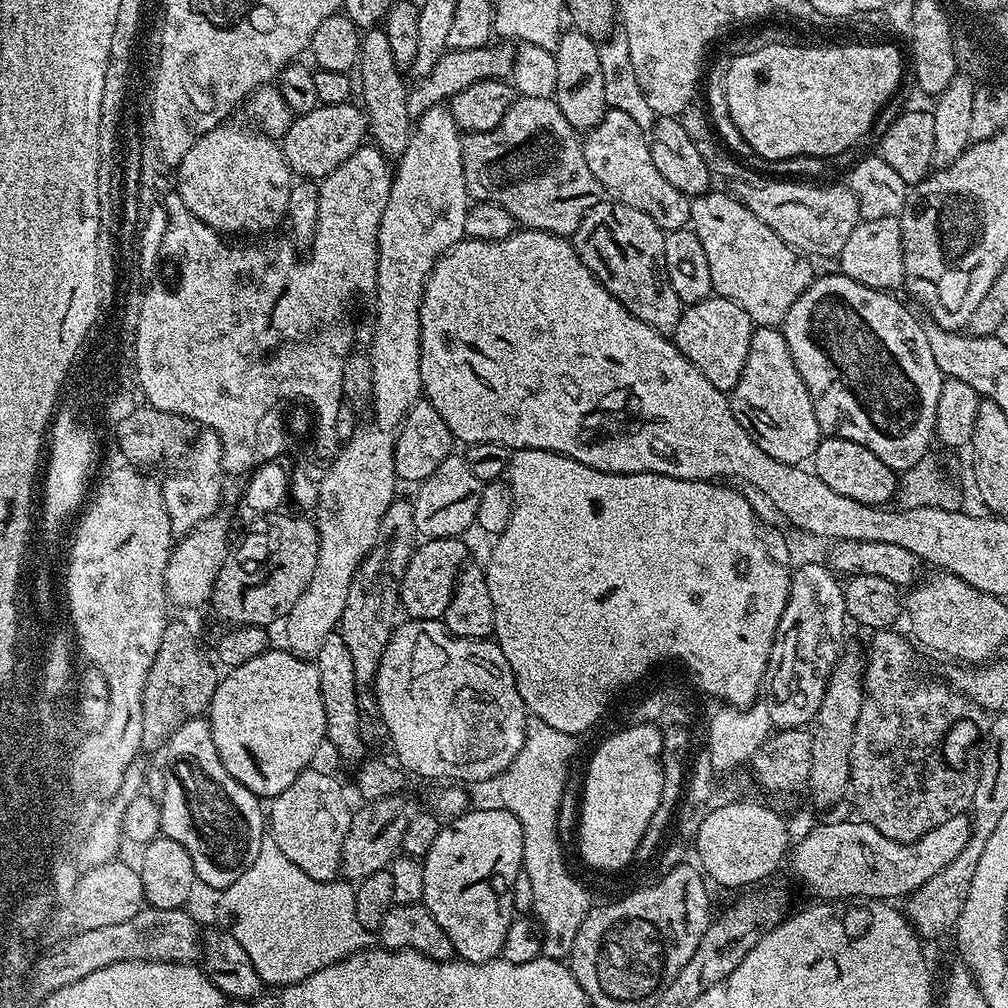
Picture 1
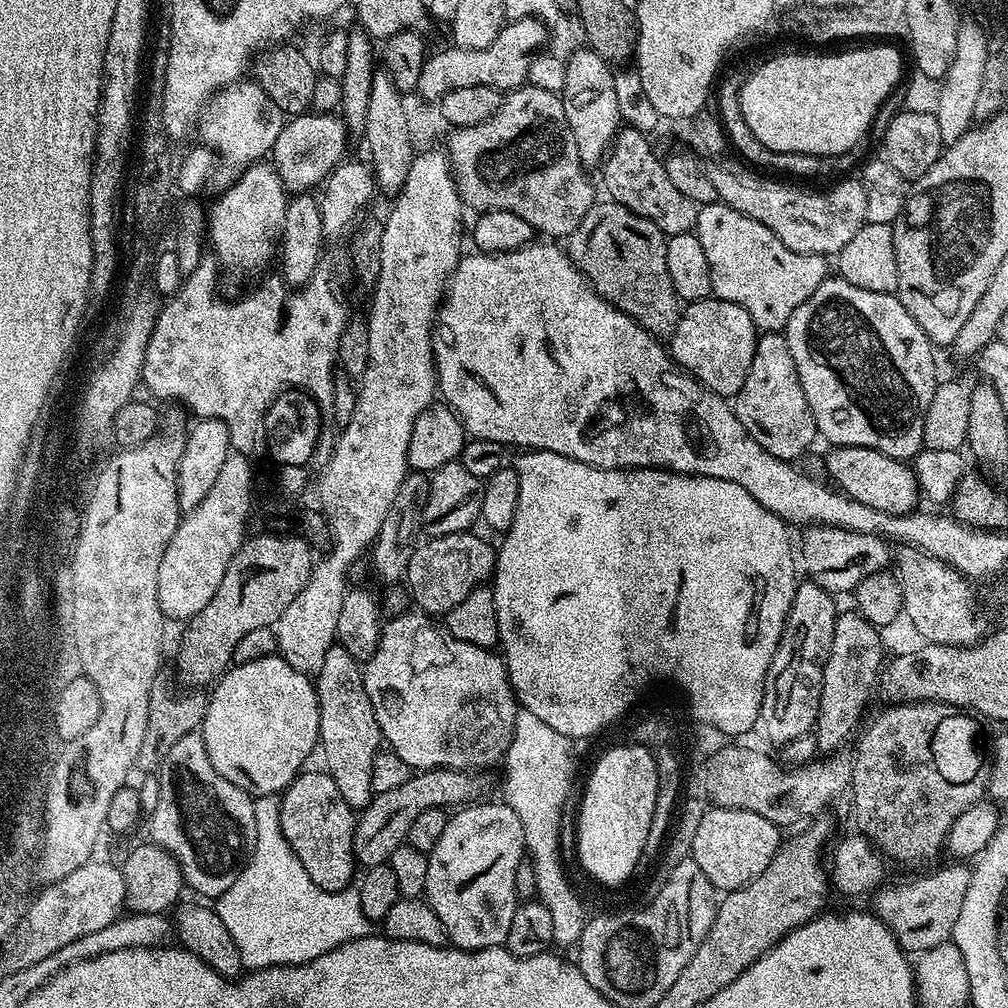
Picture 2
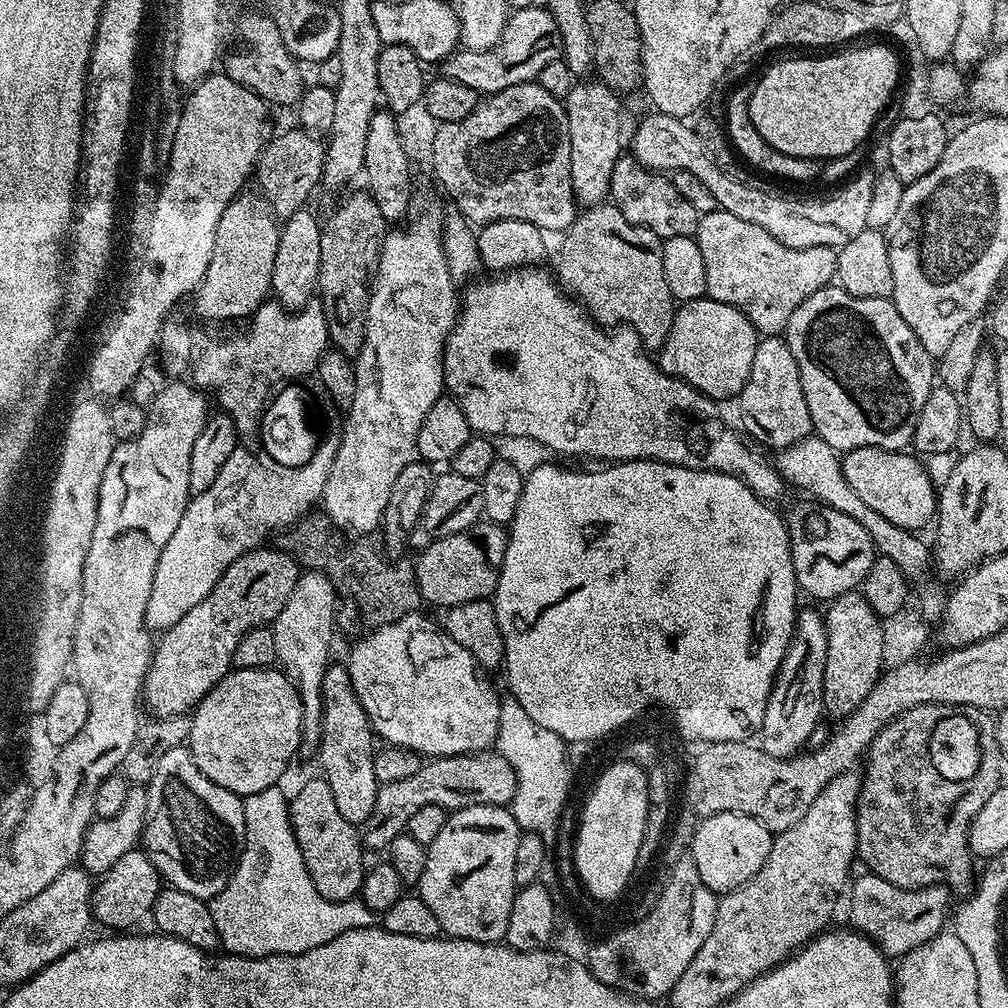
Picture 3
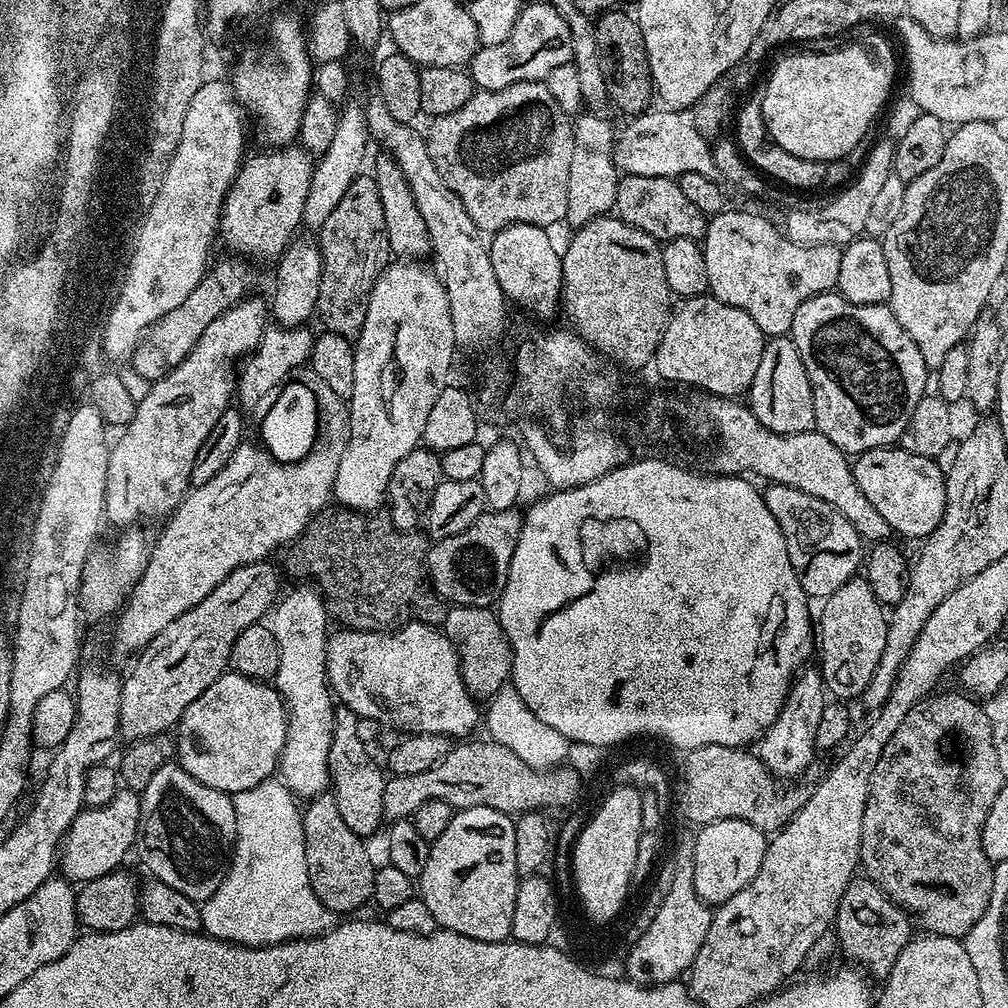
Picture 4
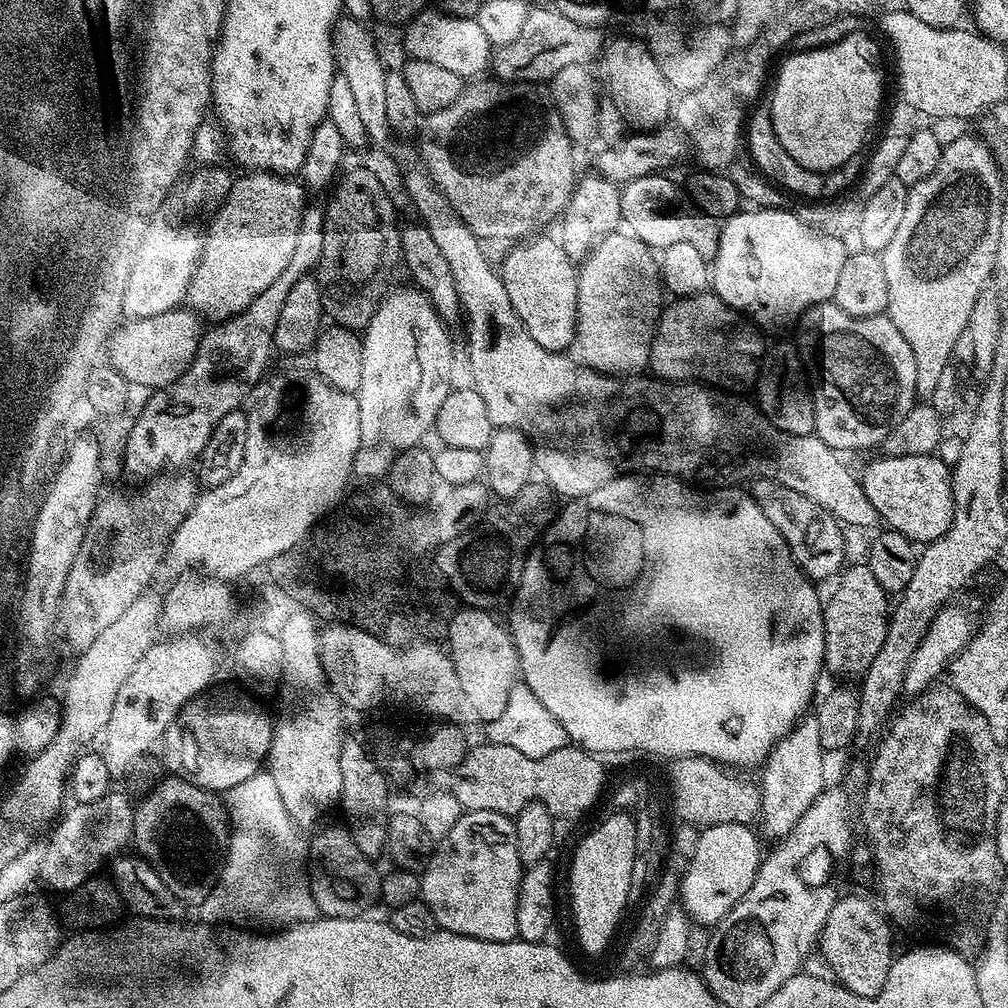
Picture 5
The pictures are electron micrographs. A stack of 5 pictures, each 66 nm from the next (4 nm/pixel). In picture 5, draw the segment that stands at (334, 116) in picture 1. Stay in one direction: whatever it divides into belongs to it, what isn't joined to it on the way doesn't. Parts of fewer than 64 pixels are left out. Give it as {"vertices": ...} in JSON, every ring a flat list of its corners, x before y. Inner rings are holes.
{"vertices":[[248,172,241,178,233,179,232,188,220,204,221,208,211,217,216,228,216,240,222,238,222,254,228,250,228,260,222,264,204,264,202,278,196,282,198,288,194,292,194,302,186,302,192,312,199,314,205,321,219,322,228,320,234,314,246,310,254,298,262,290,272,286,282,270,286,270,290,258,293,257,294,246,297,245,299,224,302,222,306,207,306,188,299,179,291,175,278,176,274,172]]}

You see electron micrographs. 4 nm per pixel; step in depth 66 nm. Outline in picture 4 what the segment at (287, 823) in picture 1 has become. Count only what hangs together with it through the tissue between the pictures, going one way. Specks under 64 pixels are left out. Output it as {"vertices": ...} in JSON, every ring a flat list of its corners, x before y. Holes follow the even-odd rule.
{"vertices":[[321,794,311,797,307,801,308,809,303,809,304,818,304,841,306,842,306,870,310,874,310,886,314,894,318,894,318,902,326,906,330,911,337,914,356,914,364,903,372,900,374,890,374,878,376,877,377,865,372,864,372,856,368,853,365,837,354,834,350,826,342,819,342,814,338,814,336,799,330,794]]}

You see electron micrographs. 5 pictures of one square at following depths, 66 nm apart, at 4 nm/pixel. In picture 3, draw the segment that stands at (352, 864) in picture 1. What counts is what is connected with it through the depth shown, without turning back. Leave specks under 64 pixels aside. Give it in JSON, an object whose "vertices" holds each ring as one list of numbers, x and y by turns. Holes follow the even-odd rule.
{"vertices":[[495,750,471,752,461,756,438,756,421,763,418,774,398,778,398,782,381,784,374,814,362,828,365,849,387,849,396,836,407,829,410,818,422,806,442,806,449,810,469,808,479,804,507,805,510,800,510,769,506,758]]}

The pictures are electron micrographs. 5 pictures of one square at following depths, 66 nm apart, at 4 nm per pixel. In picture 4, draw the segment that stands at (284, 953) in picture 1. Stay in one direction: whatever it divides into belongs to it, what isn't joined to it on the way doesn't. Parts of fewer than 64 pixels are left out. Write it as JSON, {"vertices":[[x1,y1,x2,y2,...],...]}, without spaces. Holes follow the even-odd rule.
{"vertices":[[279,778,263,780,258,786,250,786,250,790,242,790,232,796,238,822,236,850,232,853,232,862,222,886,214,890,209,900,200,904,200,922,207,935,247,948,265,948,284,944,287,940,321,936,337,923,337,913,322,906,322,902,318,902,318,894,314,894,310,886,310,874,306,870,304,818,301,809,296,809,296,803,297,797]]}

